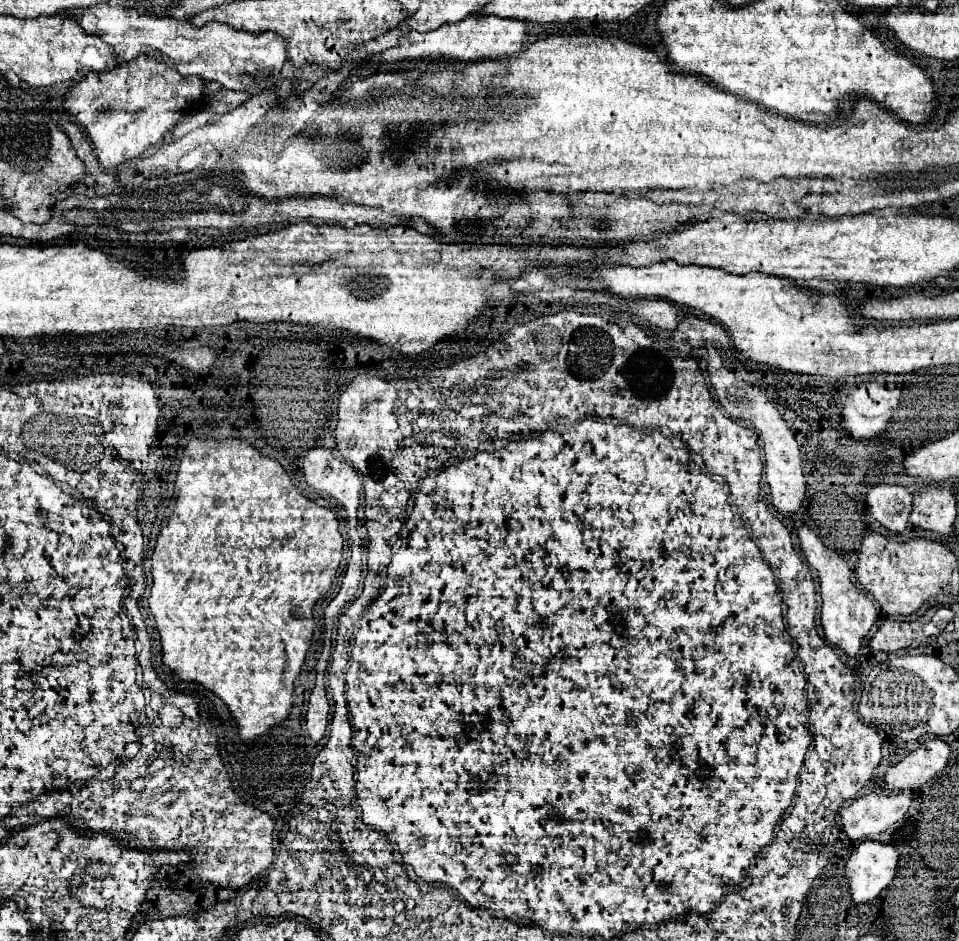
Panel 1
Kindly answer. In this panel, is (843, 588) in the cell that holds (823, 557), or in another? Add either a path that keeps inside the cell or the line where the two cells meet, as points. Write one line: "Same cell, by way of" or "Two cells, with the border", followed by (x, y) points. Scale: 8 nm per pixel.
Same cell, by way of (836, 587)

